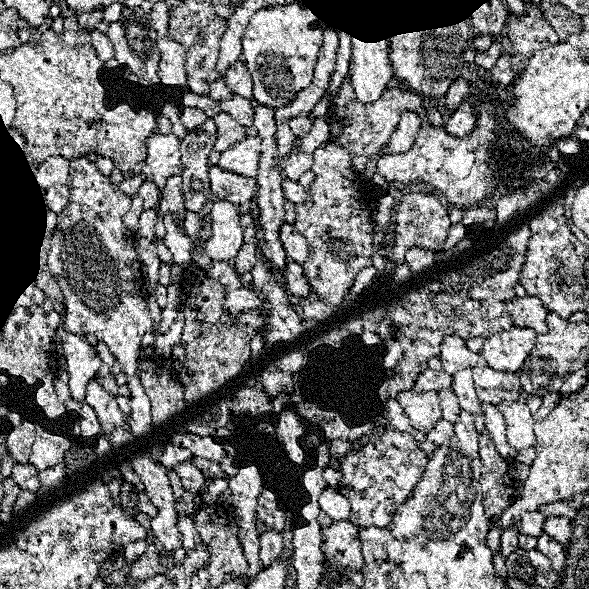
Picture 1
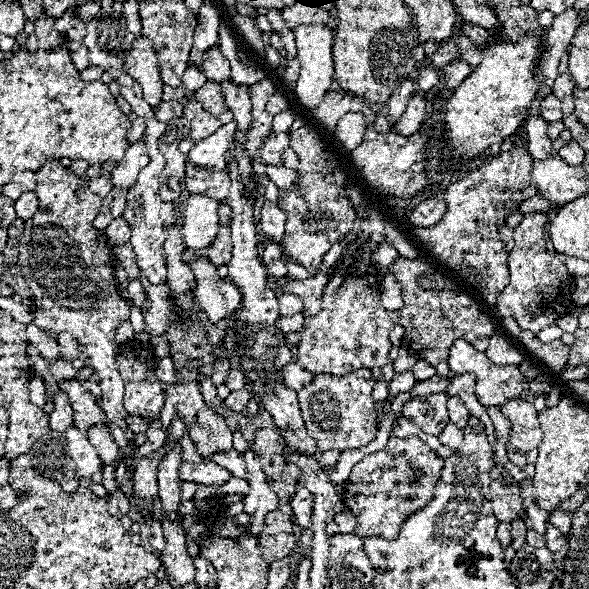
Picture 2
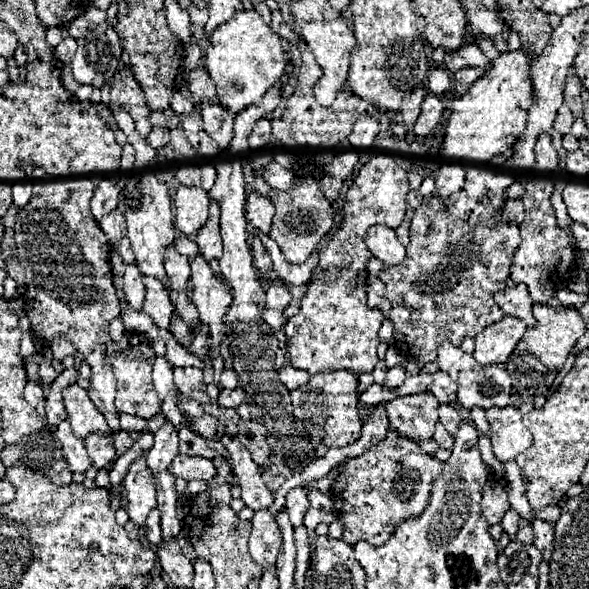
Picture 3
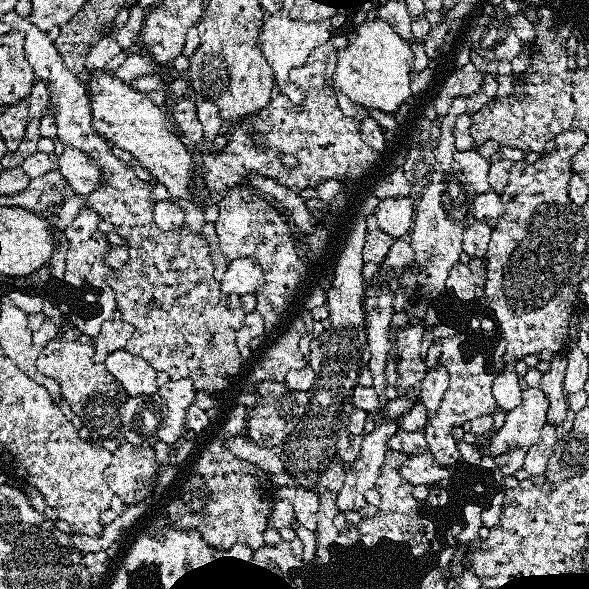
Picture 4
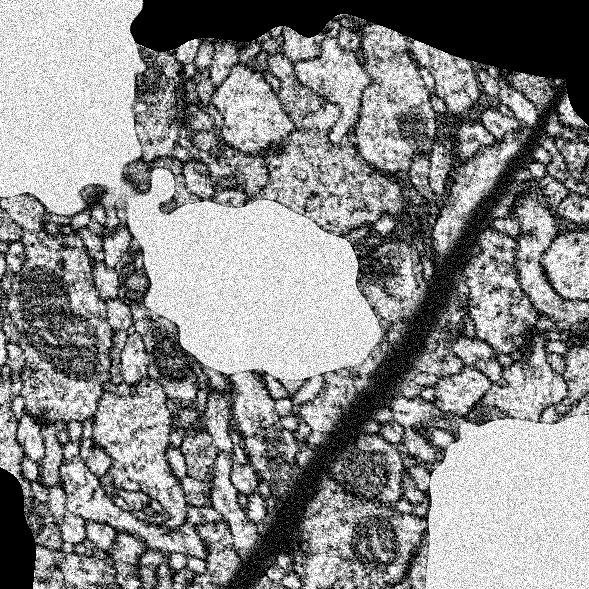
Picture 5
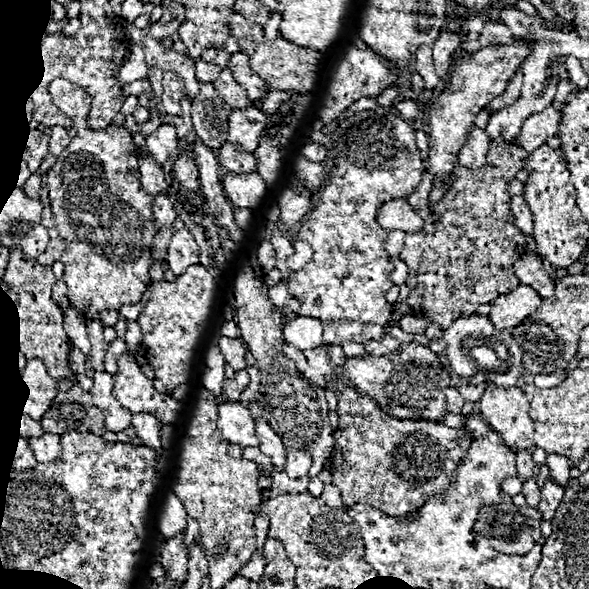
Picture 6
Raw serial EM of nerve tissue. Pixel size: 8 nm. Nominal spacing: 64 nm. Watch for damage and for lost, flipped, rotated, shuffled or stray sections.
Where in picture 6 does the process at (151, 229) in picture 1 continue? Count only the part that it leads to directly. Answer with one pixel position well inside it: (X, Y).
(164, 210)

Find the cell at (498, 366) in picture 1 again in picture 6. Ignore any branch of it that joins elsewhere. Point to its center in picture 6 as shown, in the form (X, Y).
(508, 311)

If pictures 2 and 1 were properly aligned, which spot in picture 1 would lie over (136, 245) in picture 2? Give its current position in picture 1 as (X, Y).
(162, 246)

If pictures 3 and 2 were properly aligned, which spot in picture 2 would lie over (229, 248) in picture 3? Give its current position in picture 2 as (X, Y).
(239, 255)

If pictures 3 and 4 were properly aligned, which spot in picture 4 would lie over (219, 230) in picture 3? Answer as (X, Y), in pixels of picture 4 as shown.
(365, 237)

